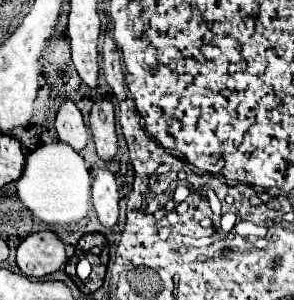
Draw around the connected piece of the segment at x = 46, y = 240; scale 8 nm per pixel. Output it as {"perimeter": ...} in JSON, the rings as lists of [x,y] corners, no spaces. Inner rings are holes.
{"perimeter":[[[53,231],[31,233],[17,247],[17,265],[27,277],[45,277],[65,263],[65,243]]]}

